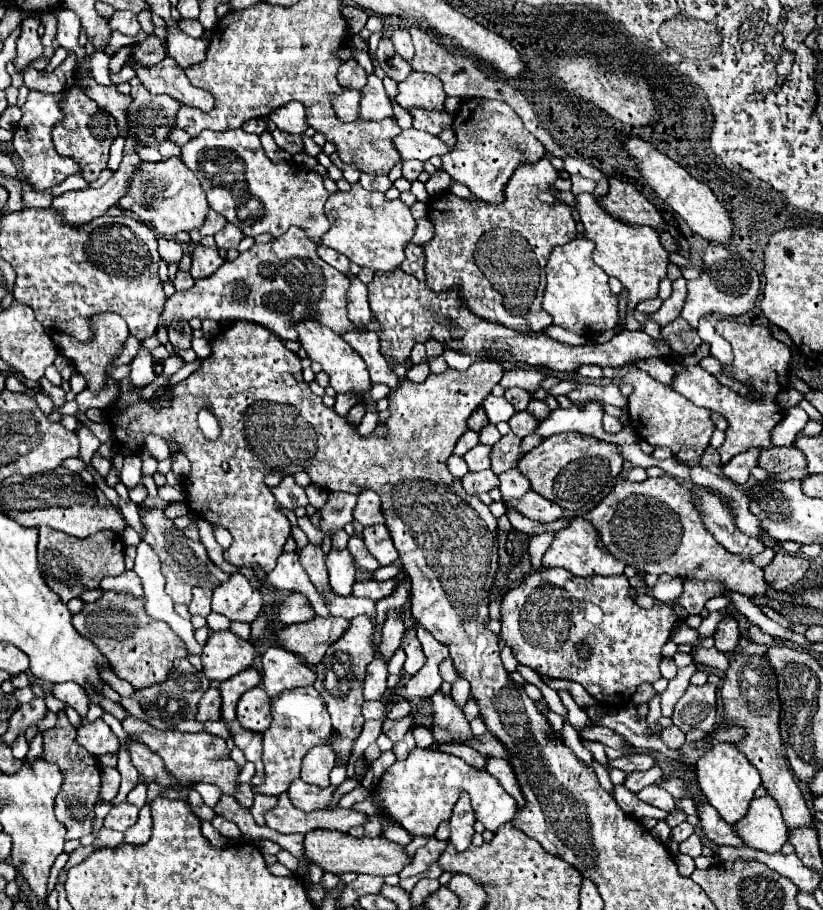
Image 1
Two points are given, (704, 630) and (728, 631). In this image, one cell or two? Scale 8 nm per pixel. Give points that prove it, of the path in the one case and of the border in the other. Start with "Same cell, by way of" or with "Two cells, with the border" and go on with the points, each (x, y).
Two cells, with the border (712, 637), (714, 631), (716, 630), (718, 621), (722, 619), (724, 615), (734, 614)

